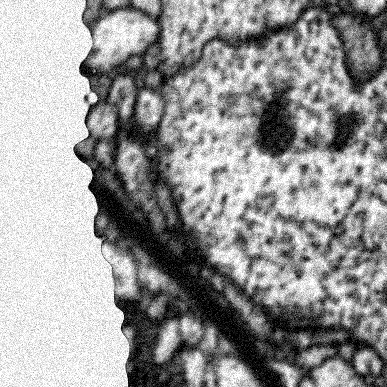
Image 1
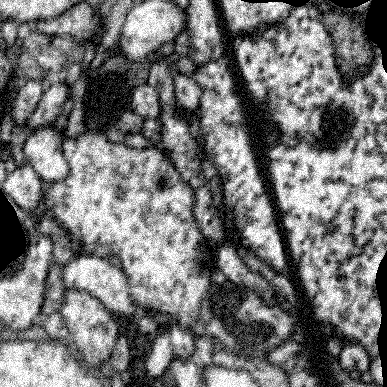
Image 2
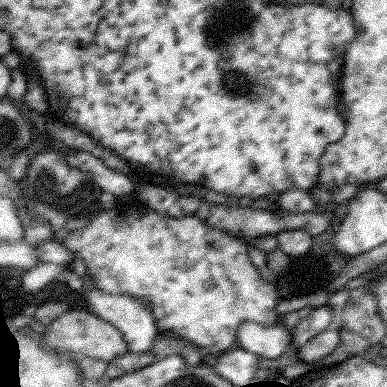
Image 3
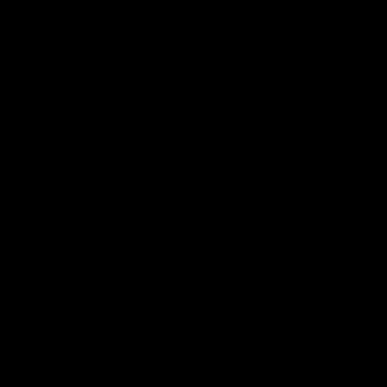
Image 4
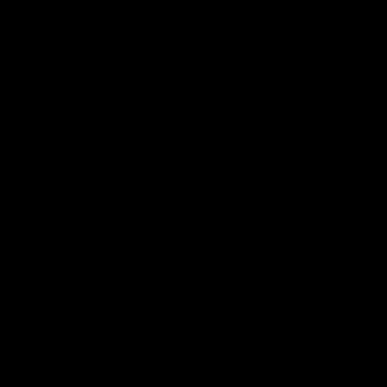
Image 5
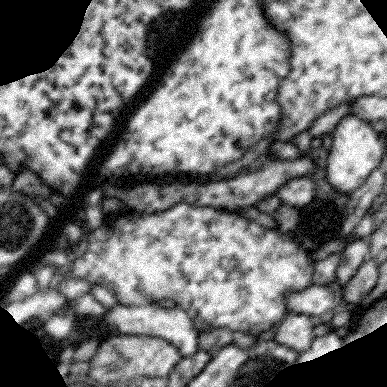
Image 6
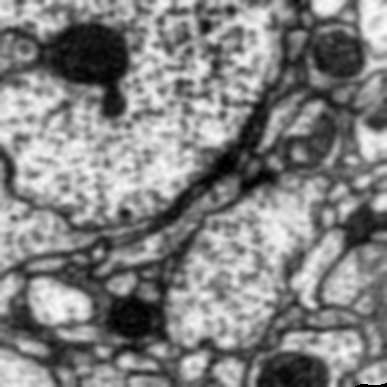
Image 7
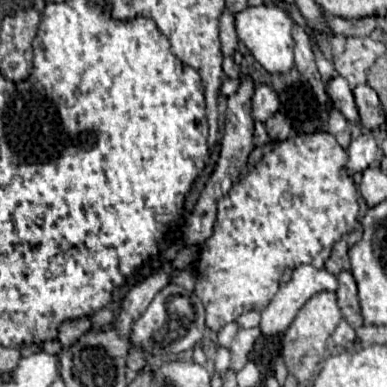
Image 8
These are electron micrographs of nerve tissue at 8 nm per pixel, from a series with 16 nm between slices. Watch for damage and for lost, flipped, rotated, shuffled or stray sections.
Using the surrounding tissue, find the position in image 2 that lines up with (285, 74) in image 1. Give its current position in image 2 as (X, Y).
(277, 70)

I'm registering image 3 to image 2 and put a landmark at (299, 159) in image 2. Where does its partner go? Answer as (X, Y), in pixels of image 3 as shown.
(204, 61)

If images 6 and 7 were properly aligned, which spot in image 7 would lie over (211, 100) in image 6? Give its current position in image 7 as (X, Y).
(108, 172)

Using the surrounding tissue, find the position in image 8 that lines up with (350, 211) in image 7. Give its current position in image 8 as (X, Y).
(248, 342)

